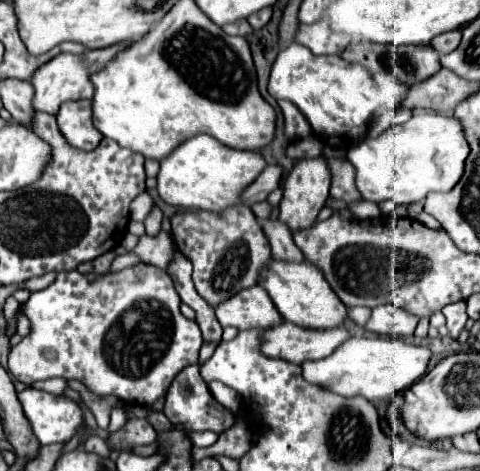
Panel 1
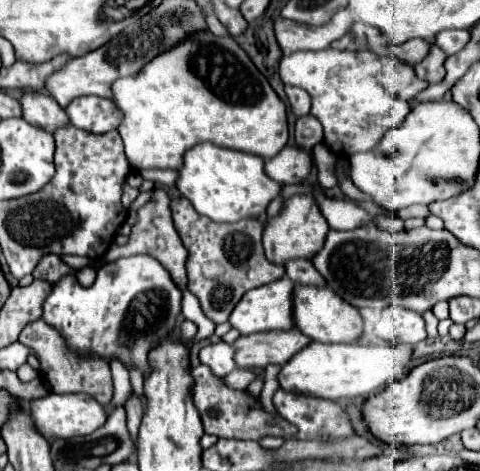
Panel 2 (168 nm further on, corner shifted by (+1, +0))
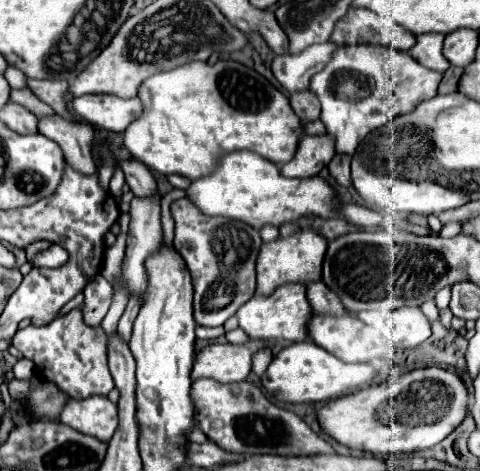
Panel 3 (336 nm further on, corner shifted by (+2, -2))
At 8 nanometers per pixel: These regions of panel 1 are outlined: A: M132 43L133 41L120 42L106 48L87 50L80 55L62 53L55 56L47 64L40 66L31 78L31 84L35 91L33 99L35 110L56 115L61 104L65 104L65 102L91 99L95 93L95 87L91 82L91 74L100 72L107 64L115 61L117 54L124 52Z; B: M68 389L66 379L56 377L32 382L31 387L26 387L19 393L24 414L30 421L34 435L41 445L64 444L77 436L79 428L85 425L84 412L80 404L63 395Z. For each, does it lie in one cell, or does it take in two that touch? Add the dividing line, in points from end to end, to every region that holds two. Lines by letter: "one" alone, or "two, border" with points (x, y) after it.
A: one
B: two, border (31, 387), (47, 391), (62, 395)

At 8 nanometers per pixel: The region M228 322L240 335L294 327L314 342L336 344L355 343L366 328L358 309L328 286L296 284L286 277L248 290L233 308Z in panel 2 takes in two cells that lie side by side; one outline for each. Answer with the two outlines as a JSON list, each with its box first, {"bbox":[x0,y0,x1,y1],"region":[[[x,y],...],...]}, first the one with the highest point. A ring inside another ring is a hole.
[{"bbox":[228,277,294,335],"region":[[[283,277],[280,280],[252,288],[237,302],[230,314],[228,322],[240,335],[255,334],[271,330],[289,330],[294,327],[292,314],[292,291],[294,282]]]},{"bbox":[292,283,364,344],"region":[[[294,283],[292,291],[292,314],[294,328],[314,340],[314,342],[349,344],[355,343],[363,335],[364,320],[354,308],[328,286],[301,285]]]}]

